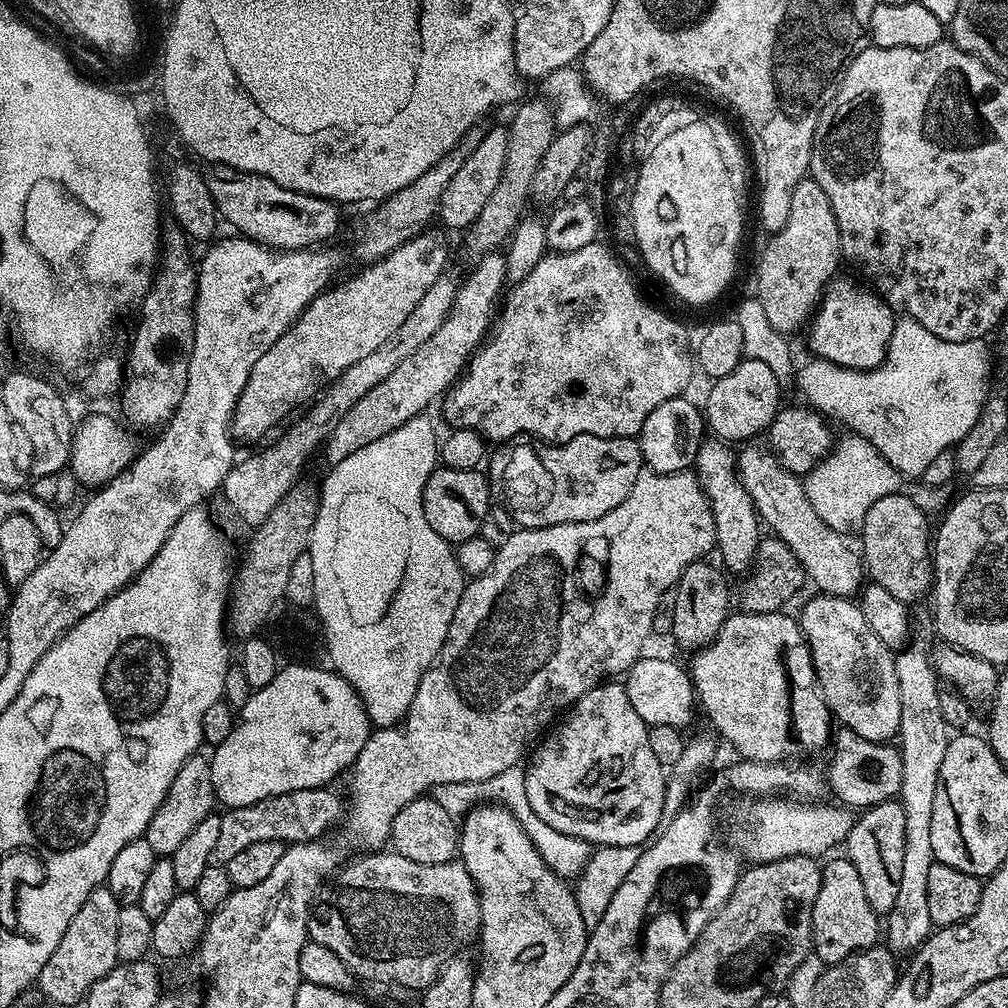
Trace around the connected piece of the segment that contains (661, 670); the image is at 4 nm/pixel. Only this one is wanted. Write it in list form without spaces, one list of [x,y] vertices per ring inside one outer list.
[[[645,654],[634,662],[622,680],[626,694],[630,698],[630,706],[638,713],[638,718],[649,726],[674,726],[681,730],[698,716],[696,690],[692,686],[689,669],[672,660],[663,660],[660,656]]]

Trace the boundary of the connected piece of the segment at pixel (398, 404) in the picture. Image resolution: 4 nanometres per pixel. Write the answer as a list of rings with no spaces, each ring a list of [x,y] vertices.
[[[503,251],[488,252],[479,257],[475,264],[476,269],[457,287],[446,322],[442,322],[438,331],[423,346],[418,346],[418,350],[414,350],[406,362],[401,362],[392,373],[382,378],[382,382],[378,382],[370,394],[358,398],[358,402],[354,402],[354,406],[342,414],[322,445],[325,465],[342,462],[342,458],[354,454],[354,450],[362,450],[362,446],[378,442],[378,438],[398,430],[415,416],[427,413],[427,408],[435,400],[437,403],[460,379],[468,361],[489,333],[498,310],[498,301],[508,284],[508,258]]]

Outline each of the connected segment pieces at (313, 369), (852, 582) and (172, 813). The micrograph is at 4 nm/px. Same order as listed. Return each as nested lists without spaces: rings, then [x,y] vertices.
[[[432,231],[419,232],[414,239],[398,246],[398,250],[364,266],[368,268],[357,276],[325,288],[306,305],[295,324],[254,362],[232,412],[233,441],[252,444],[271,428],[279,429],[299,404],[315,401],[333,380],[354,366],[354,362],[362,362],[362,358],[374,354],[374,350],[406,322],[414,306],[422,302],[422,294],[426,294],[447,269],[444,267],[448,264],[448,244]]]
[[[748,442],[741,448],[744,449],[739,449],[736,458],[736,471],[740,473],[740,481],[746,494],[750,494],[750,498],[754,502],[756,515],[767,527],[768,524],[772,527],[769,529],[779,536],[782,542],[786,542],[786,546],[790,546],[790,550],[796,555],[800,565],[804,567],[805,577],[810,581],[810,584],[816,587],[817,593],[826,596],[855,597],[866,580],[866,569],[861,553],[857,549],[855,552],[844,541],[847,539],[841,533],[834,531],[830,526],[826,526],[826,522],[822,522],[822,518],[818,518],[818,514],[810,506],[810,500],[806,498],[803,479],[782,467],[780,461],[770,454],[767,447],[761,446],[759,448],[756,442]]]
[[[204,754],[194,755],[184,763],[182,770],[178,770],[174,782],[170,782],[154,818],[150,818],[150,822],[146,826],[142,838],[149,843],[157,857],[171,858],[174,850],[178,850],[178,846],[182,846],[183,840],[198,827],[198,822],[202,822],[202,818],[213,815],[215,808],[212,807],[217,807],[217,804],[209,757]]]

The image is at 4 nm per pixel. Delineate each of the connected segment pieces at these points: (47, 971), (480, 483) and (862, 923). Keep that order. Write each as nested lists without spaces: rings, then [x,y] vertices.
[[[106,886],[95,888],[82,902],[82,910],[74,914],[70,926],[66,926],[66,934],[62,934],[62,942],[58,942],[58,950],[50,954],[50,962],[42,966],[42,974],[38,981],[38,992],[52,1004],[79,1005],[87,996],[90,986],[98,982],[98,978],[106,978],[110,970],[118,963],[118,914],[122,904]]]
[[[437,467],[430,474],[422,494],[422,506],[426,510],[426,522],[431,528],[442,534],[442,538],[455,546],[463,540],[481,535],[480,527],[488,516],[488,503],[494,500],[494,493],[489,485],[488,477],[483,471],[467,468]]]
[[[846,858],[832,860],[820,869],[818,896],[812,906],[812,946],[821,965],[839,964],[845,958],[863,952],[882,936],[882,920],[866,902],[858,870]]]

